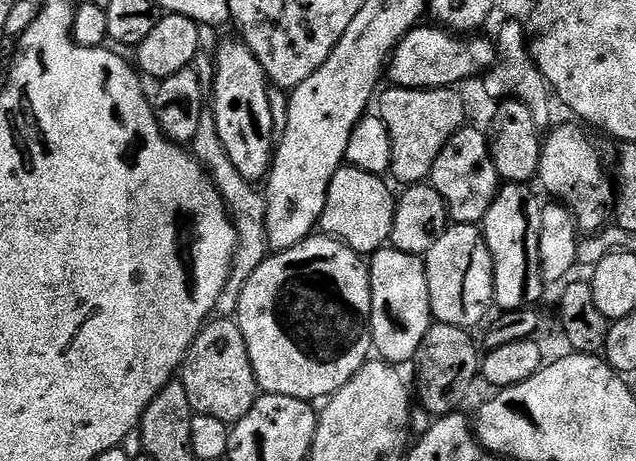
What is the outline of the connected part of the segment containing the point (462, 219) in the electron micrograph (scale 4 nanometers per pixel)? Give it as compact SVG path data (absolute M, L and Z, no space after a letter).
M471 125L463 126L444 145L428 171L428 179L434 182L433 190L450 202L450 215L455 224L481 224L500 190L500 176L494 163L492 143L482 131Z

